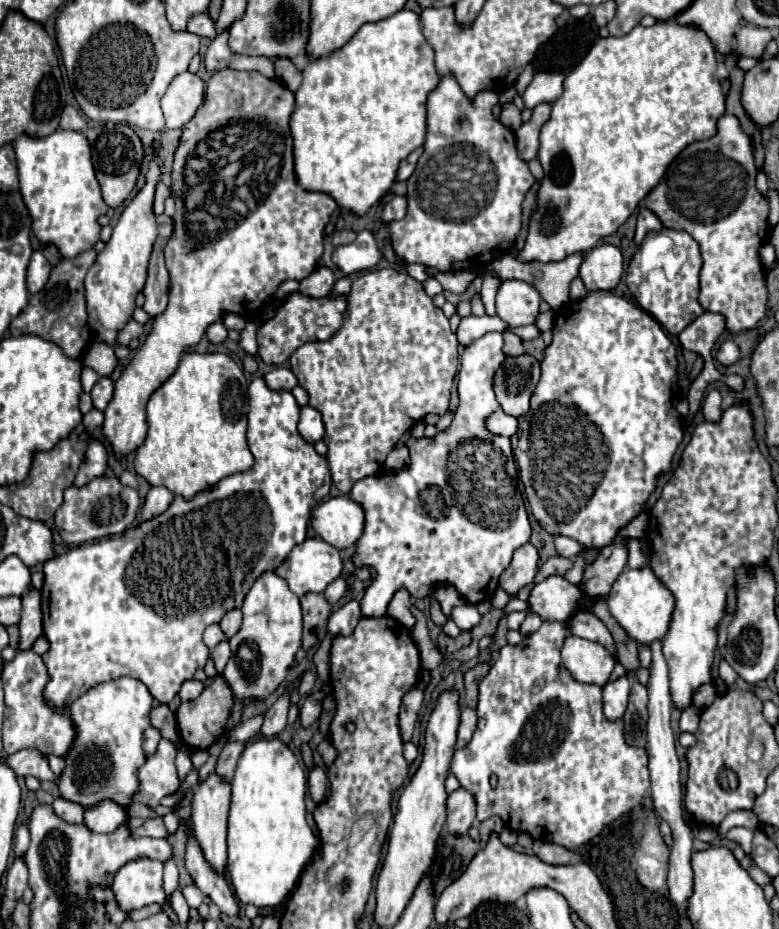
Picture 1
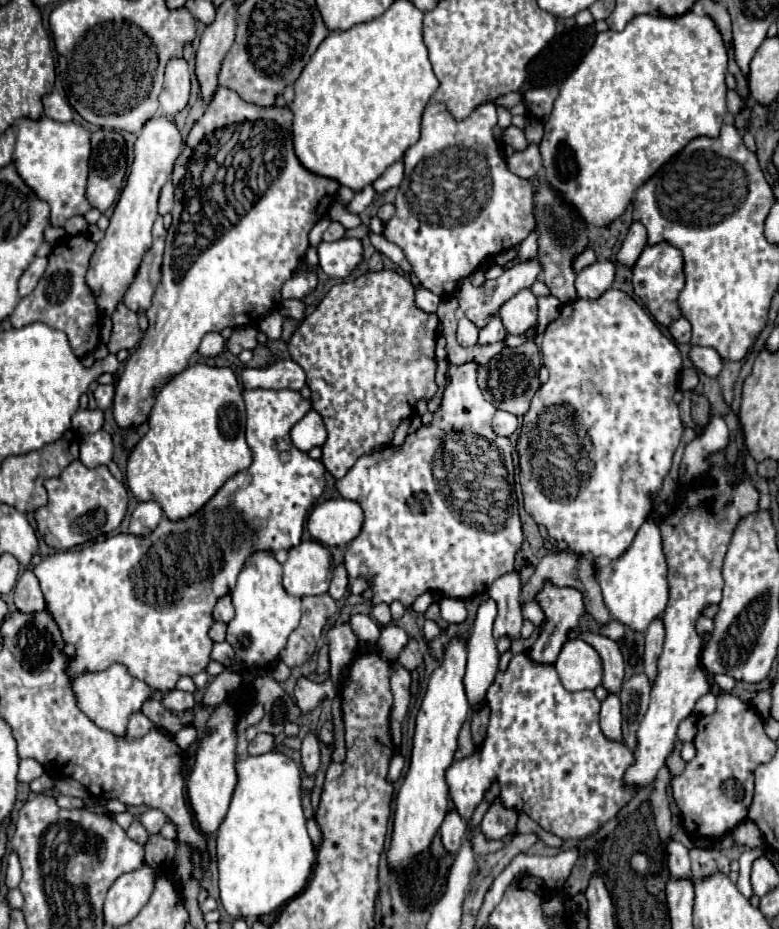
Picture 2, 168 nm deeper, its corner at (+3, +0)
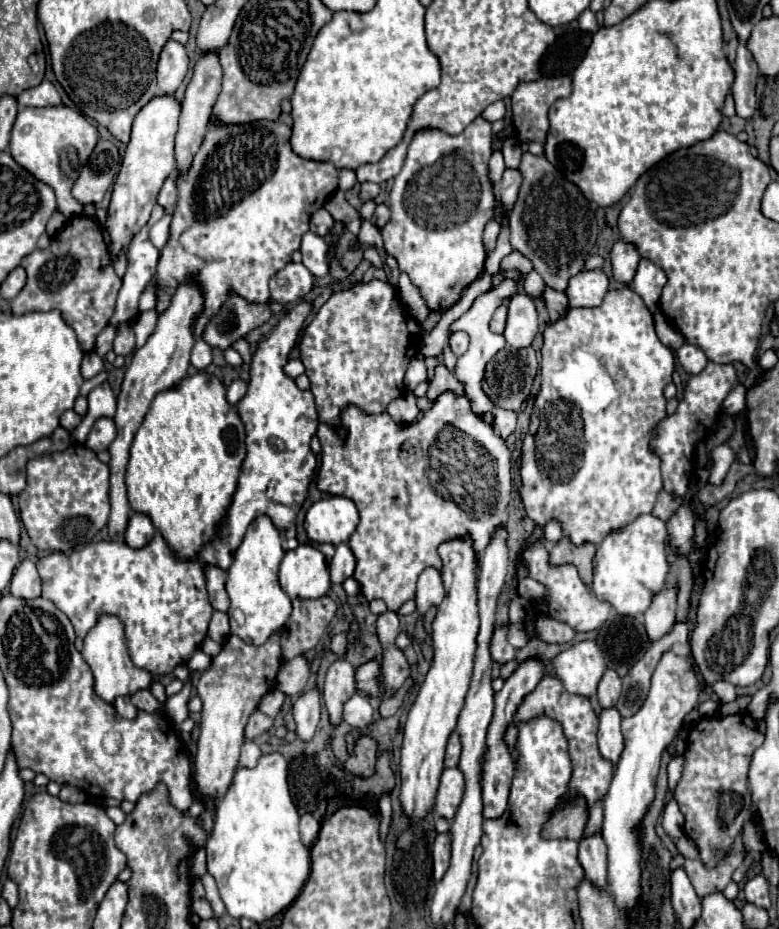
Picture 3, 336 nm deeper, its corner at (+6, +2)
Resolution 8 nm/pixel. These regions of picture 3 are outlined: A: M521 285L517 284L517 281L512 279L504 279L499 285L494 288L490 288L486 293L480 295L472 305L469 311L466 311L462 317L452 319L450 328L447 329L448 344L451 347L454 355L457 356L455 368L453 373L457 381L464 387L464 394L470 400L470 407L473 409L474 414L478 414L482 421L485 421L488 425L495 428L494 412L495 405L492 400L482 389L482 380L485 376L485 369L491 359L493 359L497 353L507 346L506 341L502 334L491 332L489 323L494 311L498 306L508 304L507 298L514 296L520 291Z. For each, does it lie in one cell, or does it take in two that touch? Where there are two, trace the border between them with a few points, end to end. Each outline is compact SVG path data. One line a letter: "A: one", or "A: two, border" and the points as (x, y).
A: two, border (449, 333), (462, 330), (469, 336), (467, 349), (457, 357)

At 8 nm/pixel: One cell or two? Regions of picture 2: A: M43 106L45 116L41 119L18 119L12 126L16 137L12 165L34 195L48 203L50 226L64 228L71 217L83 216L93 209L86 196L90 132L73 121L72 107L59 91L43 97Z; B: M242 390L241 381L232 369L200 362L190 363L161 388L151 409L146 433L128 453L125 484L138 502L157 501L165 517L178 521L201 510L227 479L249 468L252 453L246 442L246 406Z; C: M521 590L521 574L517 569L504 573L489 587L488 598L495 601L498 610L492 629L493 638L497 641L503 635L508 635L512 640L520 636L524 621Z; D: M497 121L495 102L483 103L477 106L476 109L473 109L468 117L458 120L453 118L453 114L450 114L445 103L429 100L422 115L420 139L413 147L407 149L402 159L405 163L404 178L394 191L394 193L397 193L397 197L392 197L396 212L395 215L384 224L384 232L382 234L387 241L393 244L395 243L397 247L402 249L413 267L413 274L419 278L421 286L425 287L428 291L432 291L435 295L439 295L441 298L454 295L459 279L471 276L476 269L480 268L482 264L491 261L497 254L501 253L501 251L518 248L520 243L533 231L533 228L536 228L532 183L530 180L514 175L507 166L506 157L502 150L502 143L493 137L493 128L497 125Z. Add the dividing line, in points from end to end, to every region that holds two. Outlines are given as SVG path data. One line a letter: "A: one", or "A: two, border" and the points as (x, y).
A: two, border (43, 116), (48, 116), (59, 122), (73, 122)
B: one
C: one
D: one

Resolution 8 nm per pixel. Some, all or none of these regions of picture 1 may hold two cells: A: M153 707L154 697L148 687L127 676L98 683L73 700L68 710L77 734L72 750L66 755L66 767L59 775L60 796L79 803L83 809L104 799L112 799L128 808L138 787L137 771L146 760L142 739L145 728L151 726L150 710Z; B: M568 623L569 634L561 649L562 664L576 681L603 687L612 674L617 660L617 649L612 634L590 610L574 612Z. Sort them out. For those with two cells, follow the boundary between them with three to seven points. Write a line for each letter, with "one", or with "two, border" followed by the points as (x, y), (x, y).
A: one
B: two, border (569, 634), (576, 634), (582, 638), (598, 642), (615, 660)

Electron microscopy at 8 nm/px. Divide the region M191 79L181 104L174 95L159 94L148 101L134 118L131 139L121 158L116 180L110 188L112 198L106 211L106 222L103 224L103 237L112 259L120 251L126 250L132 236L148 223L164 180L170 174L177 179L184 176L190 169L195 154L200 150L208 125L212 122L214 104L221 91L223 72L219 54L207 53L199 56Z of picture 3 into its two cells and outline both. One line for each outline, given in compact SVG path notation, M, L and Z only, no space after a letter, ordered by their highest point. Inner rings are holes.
M207 53L204 56L199 56L196 60L195 67L193 67L193 77L191 79L181 103L181 115L175 136L176 166L173 175L177 179L184 176L187 170L190 169L195 154L200 150L203 137L206 136L208 125L212 122L211 113L216 100L218 100L218 96L220 96L221 81L223 79L219 54Z
M159 94L148 101L134 118L131 139L121 158L116 180L110 188L112 198L103 224L103 237L112 259L120 251L126 250L132 236L148 223L164 180L175 171L175 136L181 108L180 100L174 95Z

